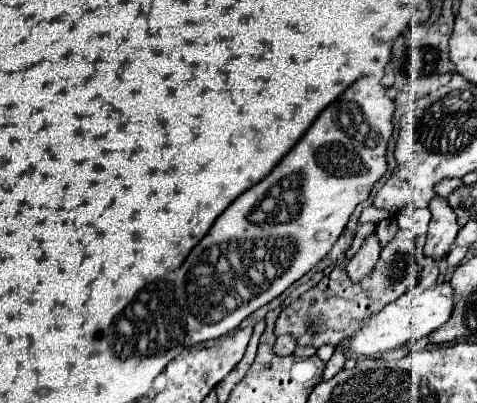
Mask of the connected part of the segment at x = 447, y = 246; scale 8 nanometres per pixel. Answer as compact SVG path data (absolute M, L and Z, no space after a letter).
M437 197L435 203L431 203L429 211L433 213L429 231L427 231L427 243L423 247L423 253L427 259L441 261L453 247L455 237L459 233L455 213L451 211L447 199Z

